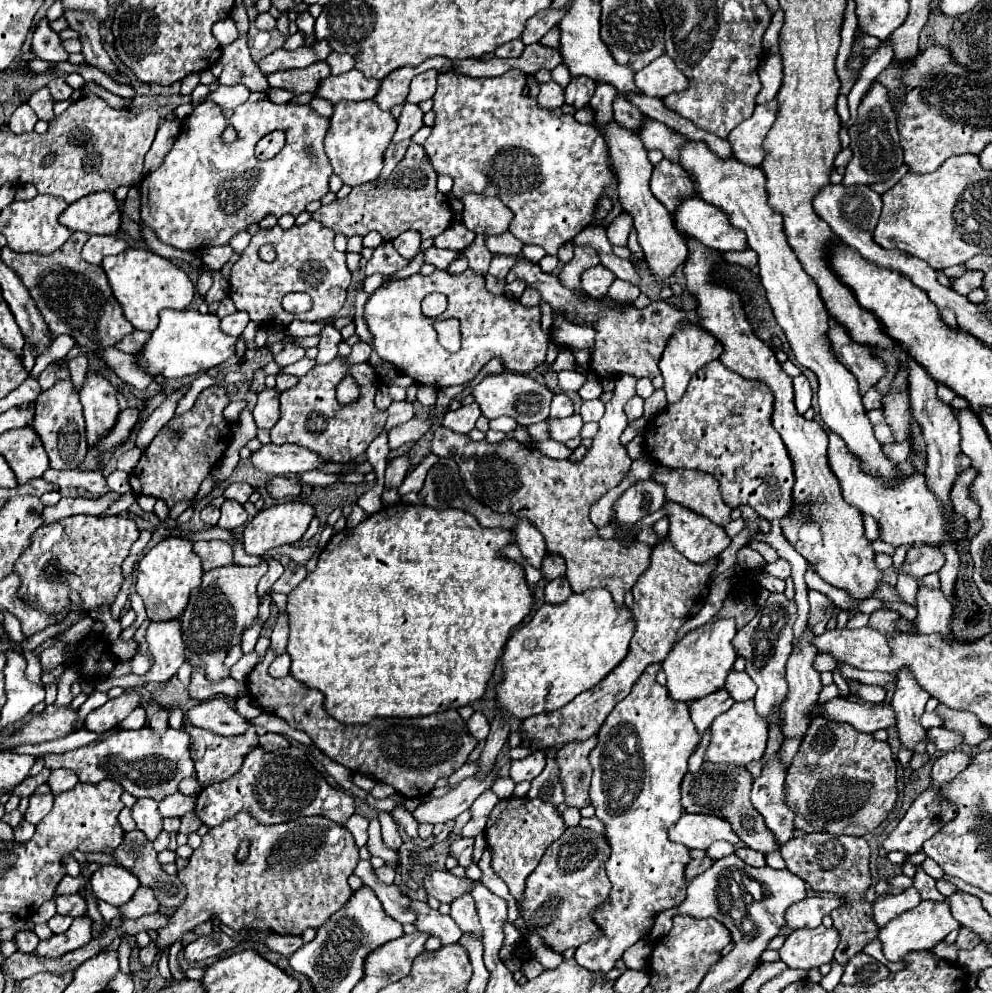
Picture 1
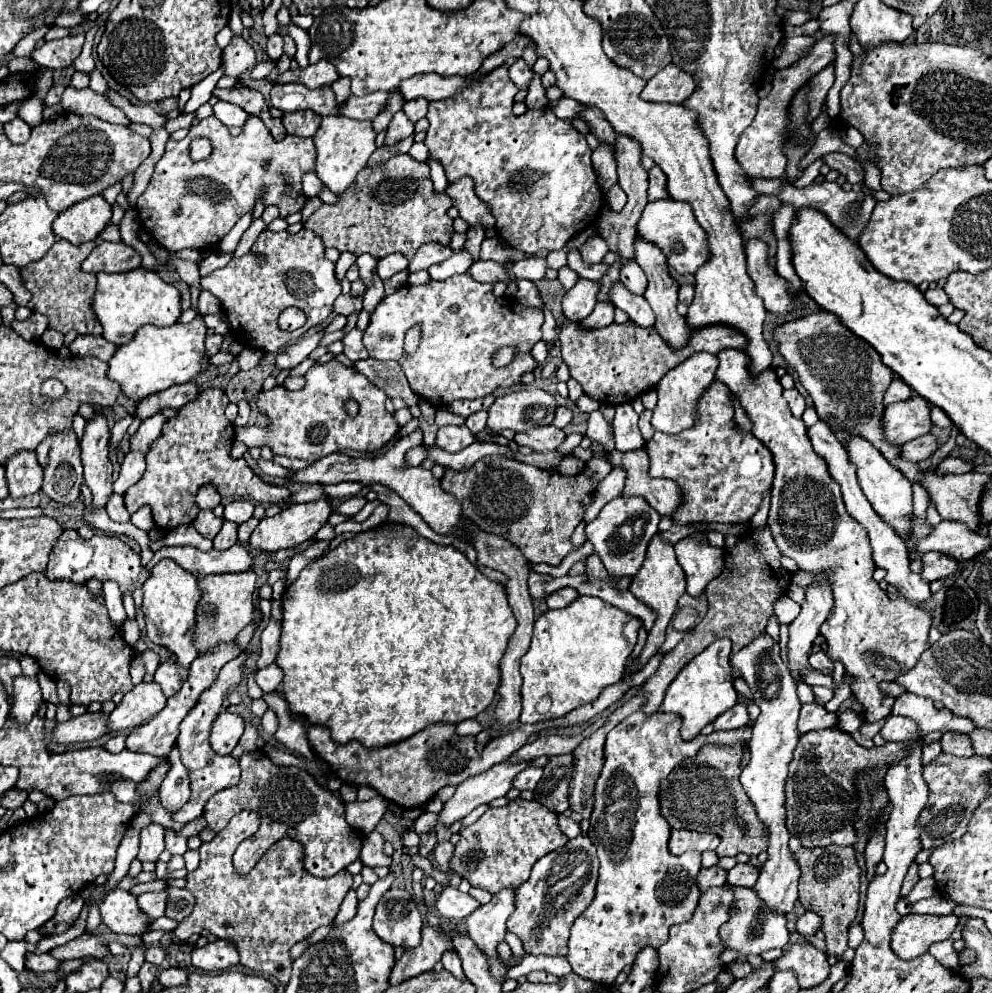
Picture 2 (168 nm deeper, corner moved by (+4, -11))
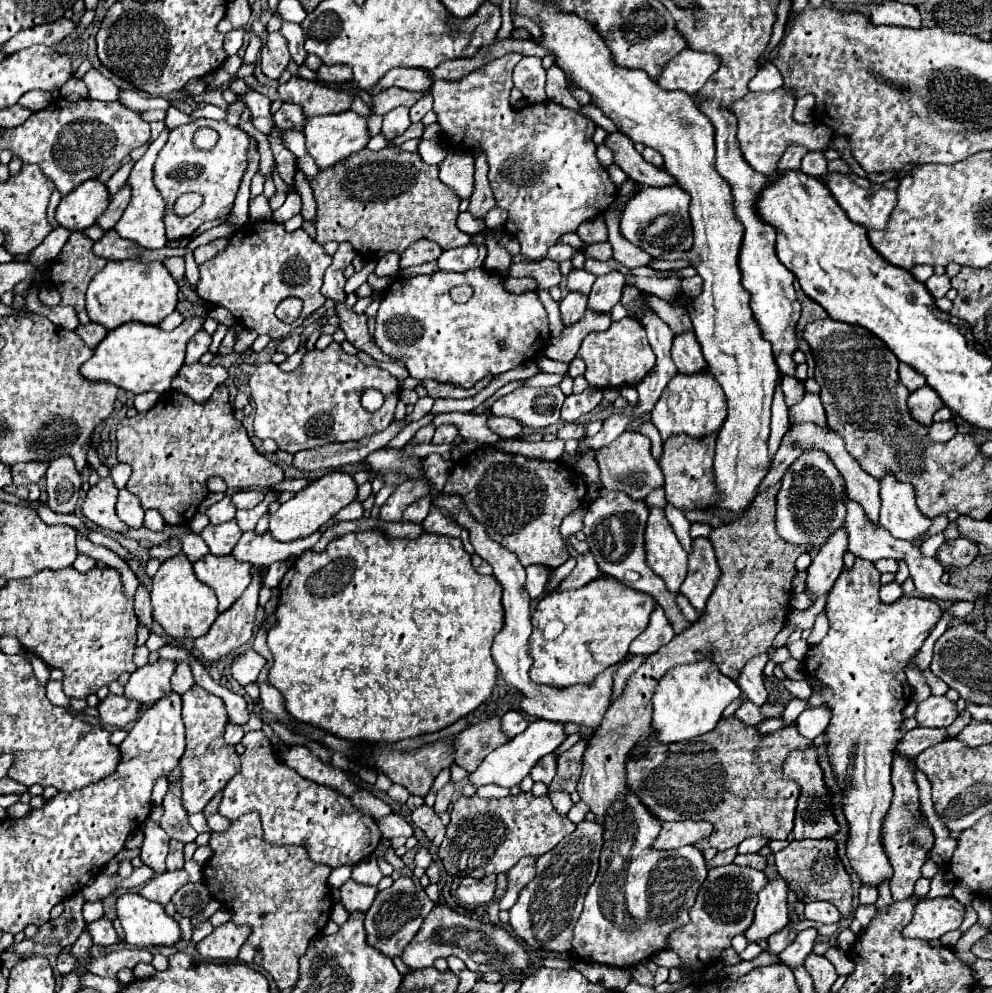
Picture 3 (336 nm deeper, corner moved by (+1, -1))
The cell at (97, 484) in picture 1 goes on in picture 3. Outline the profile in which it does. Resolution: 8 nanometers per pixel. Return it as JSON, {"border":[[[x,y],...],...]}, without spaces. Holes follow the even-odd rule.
{"border":[[[122,488],[122,490],[120,490],[120,494],[118,494],[116,512],[118,512],[120,520],[122,520],[124,524],[128,524],[130,528],[142,528],[144,508],[140,506],[138,498],[136,498],[134,494],[130,494],[126,488]]]}

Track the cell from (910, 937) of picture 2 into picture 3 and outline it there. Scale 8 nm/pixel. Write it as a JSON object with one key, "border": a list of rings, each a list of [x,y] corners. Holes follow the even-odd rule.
{"border":[[[924,898],[916,904],[914,916],[902,934],[906,938],[938,940],[942,934],[956,930],[962,920],[964,908],[956,898]]]}

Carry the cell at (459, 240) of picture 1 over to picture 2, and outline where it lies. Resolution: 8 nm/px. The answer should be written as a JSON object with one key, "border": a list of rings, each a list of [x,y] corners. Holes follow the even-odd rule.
{"border":[[[429,242],[429,244],[423,244],[415,258],[409,260],[409,270],[411,272],[417,272],[417,270],[427,270],[429,266],[433,264],[439,264],[443,260],[447,260],[449,256],[453,256],[455,250],[451,246],[445,246],[445,244],[435,244],[435,242]]]}

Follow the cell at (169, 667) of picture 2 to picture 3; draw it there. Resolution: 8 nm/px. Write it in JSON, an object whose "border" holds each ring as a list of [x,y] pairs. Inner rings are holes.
{"border":[[[178,662],[176,666],[176,672],[172,676],[172,692],[176,694],[184,694],[186,690],[190,690],[194,686],[194,676],[192,676],[192,670],[188,666],[188,662]]]}

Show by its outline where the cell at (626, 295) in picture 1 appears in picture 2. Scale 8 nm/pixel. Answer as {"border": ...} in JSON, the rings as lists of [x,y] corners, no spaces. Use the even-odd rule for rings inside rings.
{"border":[[[597,302],[595,310],[583,320],[583,326],[587,326],[587,328],[609,326],[613,322],[613,314],[615,314],[615,306],[613,304],[599,304]]]}

